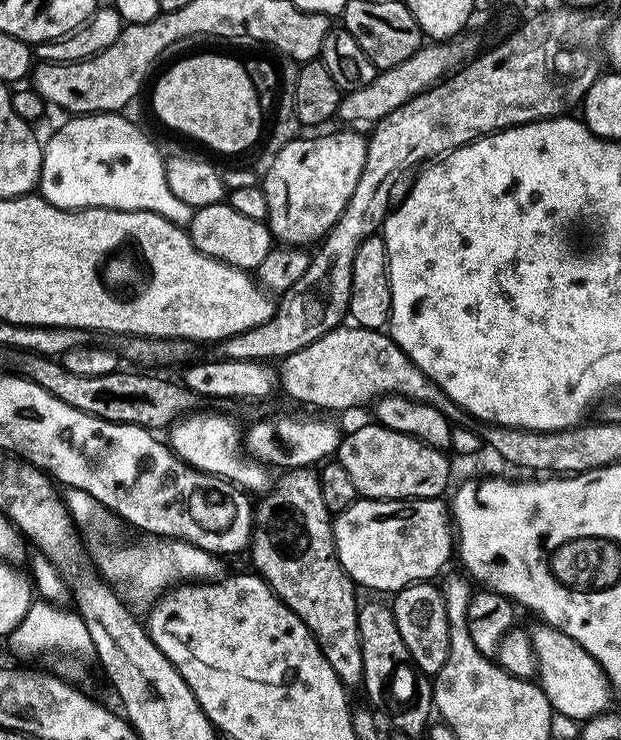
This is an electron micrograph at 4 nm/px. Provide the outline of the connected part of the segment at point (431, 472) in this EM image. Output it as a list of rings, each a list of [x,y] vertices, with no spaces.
[[[369,422],[341,439],[338,462],[346,468],[346,474],[354,482],[357,493],[365,500],[435,500],[443,497],[448,488],[452,468],[443,451],[424,444],[418,438],[402,434],[398,430],[383,428],[381,424]]]

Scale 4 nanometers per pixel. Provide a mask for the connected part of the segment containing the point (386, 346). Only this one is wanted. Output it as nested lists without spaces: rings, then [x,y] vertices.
[[[335,328],[310,342],[310,346],[279,361],[278,380],[282,392],[284,388],[290,399],[309,404],[312,410],[333,408],[340,412],[343,408],[352,408],[355,404],[364,404],[367,400],[372,402],[391,394],[409,396],[412,400],[434,406],[449,418],[455,417],[458,412],[456,403],[392,341],[391,335],[375,328]]]

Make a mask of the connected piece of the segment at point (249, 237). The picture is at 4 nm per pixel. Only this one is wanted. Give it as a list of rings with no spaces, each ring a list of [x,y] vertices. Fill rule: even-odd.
[[[230,202],[195,209],[192,220],[186,225],[186,231],[202,254],[245,270],[256,269],[274,246],[274,237],[267,223],[238,214]]]

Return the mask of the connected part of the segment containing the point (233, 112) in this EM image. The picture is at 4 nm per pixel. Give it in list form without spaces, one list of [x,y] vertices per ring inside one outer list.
[[[188,56],[178,61],[157,82],[152,92],[152,108],[166,127],[220,152],[240,152],[261,139],[260,99],[239,59]]]

